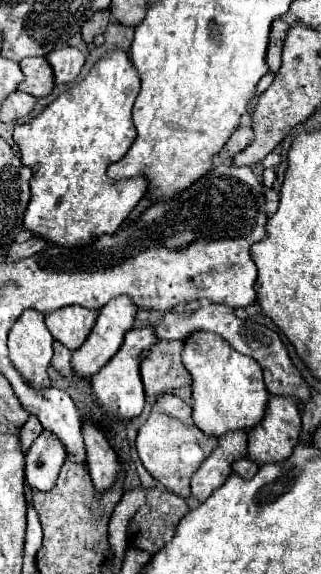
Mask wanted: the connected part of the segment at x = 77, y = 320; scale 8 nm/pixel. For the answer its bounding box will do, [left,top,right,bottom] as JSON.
[46,305,98,351]

